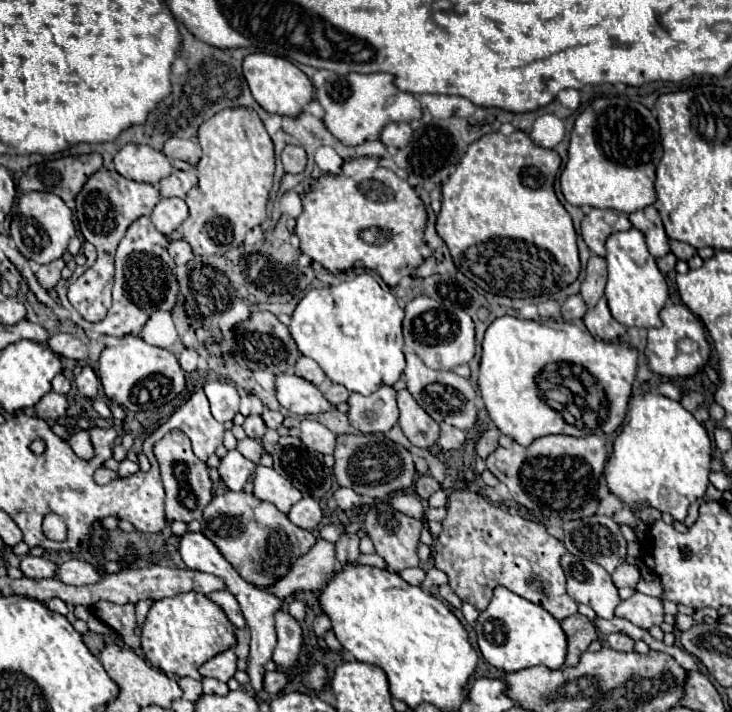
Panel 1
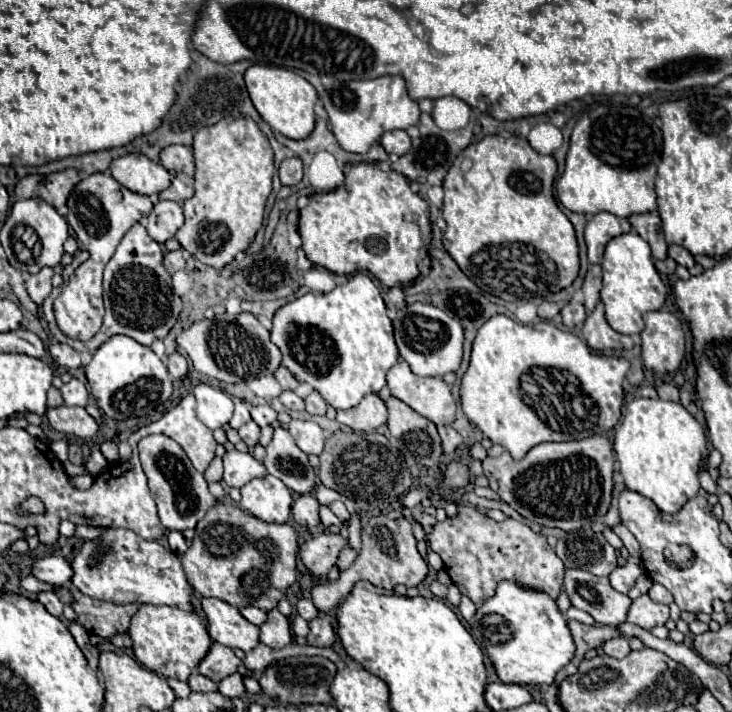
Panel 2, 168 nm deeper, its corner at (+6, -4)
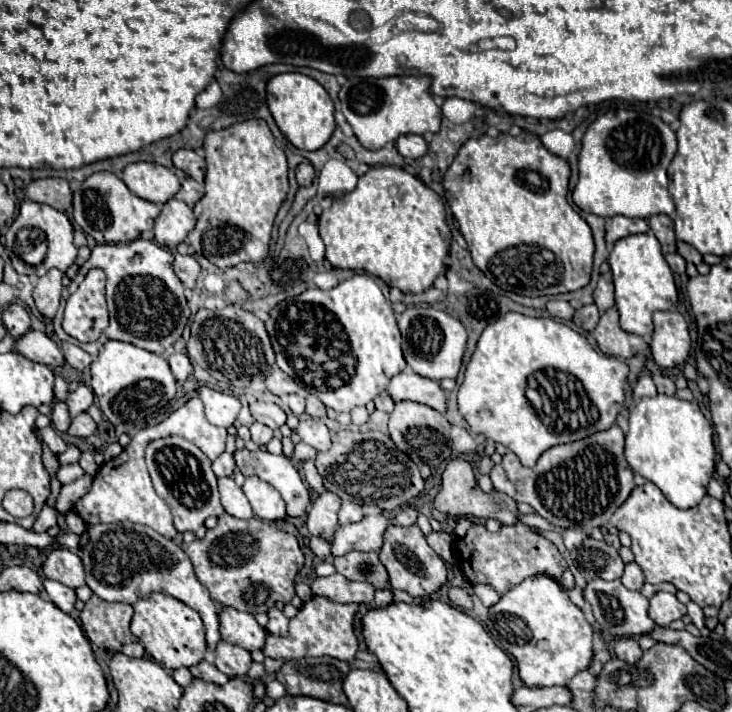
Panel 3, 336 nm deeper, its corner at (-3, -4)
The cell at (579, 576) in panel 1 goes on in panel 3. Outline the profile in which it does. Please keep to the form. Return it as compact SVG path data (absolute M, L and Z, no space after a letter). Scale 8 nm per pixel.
M593 579L583 589L583 597L591 605L591 611L593 611L595 619L599 621L601 629L611 635L641 635L641 633L647 633L655 627L655 623L647 615L649 599L643 597L639 591L625 589L619 579L615 579L615 581Z

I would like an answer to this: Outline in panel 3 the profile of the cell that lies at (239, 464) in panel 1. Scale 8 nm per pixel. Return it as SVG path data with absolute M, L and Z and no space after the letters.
M237 449L235 451L237 469L245 477L259 477L265 483L271 483L287 503L289 517L301 517L309 505L309 491L299 477L297 469L285 455L273 455L269 451L249 451Z

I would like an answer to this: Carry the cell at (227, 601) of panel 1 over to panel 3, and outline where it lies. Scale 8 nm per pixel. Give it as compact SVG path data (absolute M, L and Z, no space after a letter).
M223 607L219 613L219 631L223 641L235 643L247 651L261 649L265 641L265 629L255 621L255 617L233 607Z

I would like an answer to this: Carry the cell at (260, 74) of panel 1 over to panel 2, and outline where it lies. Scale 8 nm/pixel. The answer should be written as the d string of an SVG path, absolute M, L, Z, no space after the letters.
M252 65L246 75L246 89L250 93L250 99L256 107L256 111L262 115L262 119L272 127L272 131L282 133L288 139L306 139L316 123L314 105L318 101L318 95L314 87L300 75L288 69L280 67L264 67L264 65Z

